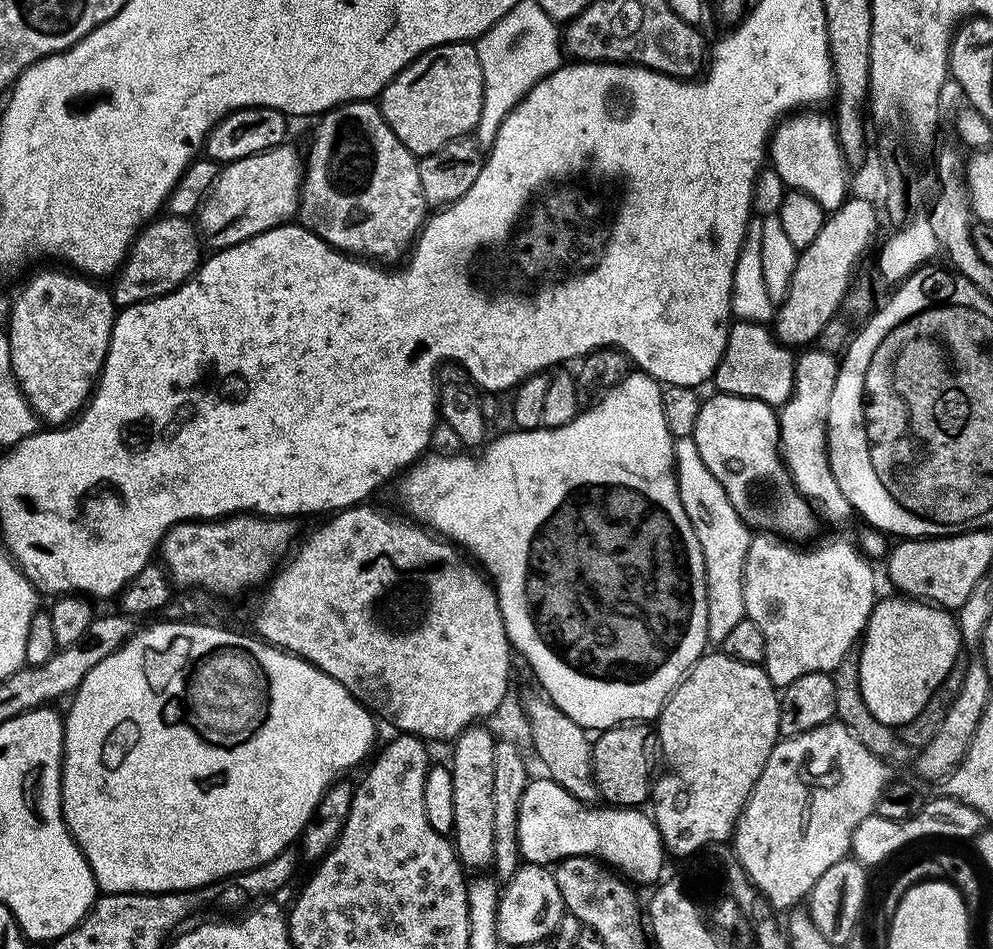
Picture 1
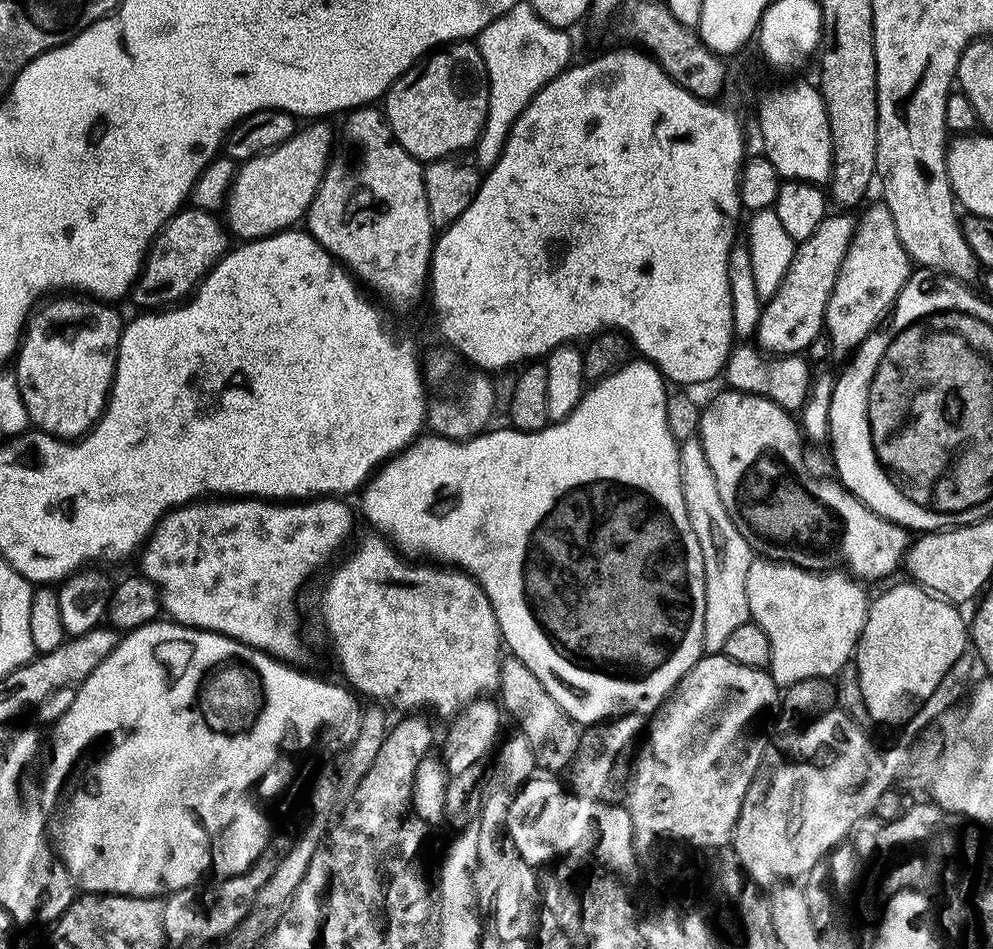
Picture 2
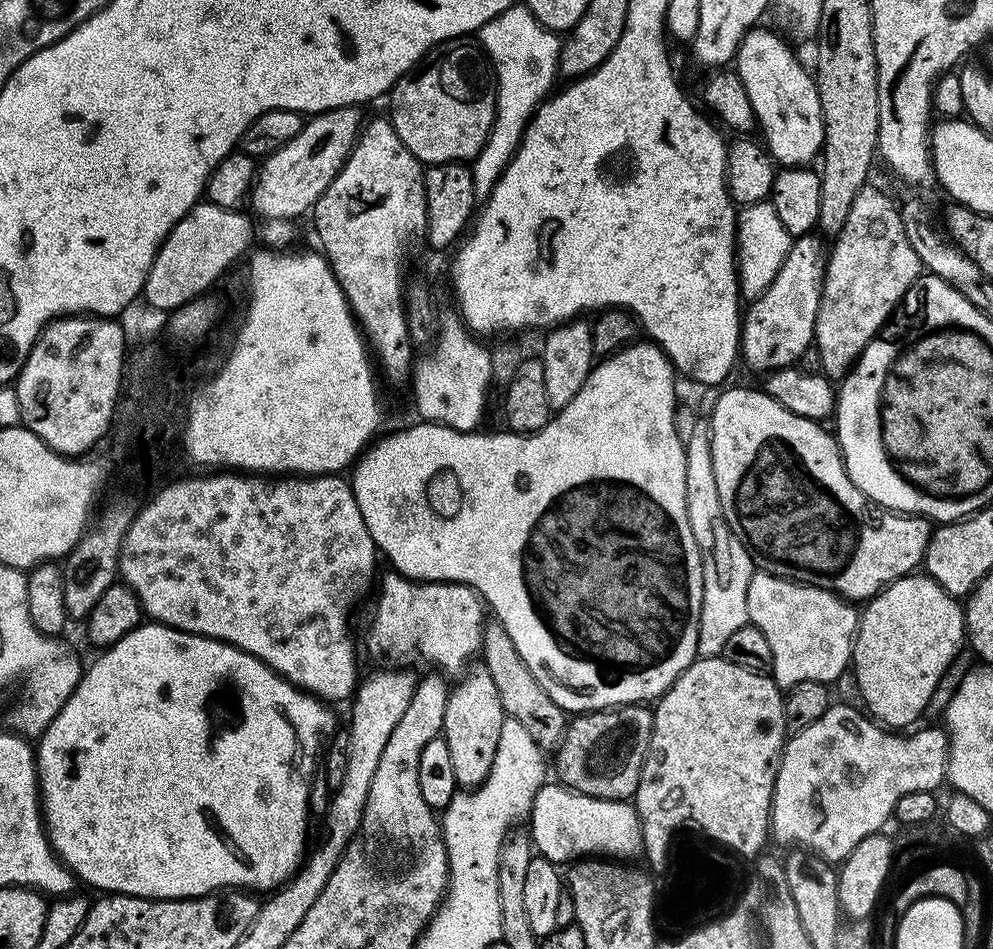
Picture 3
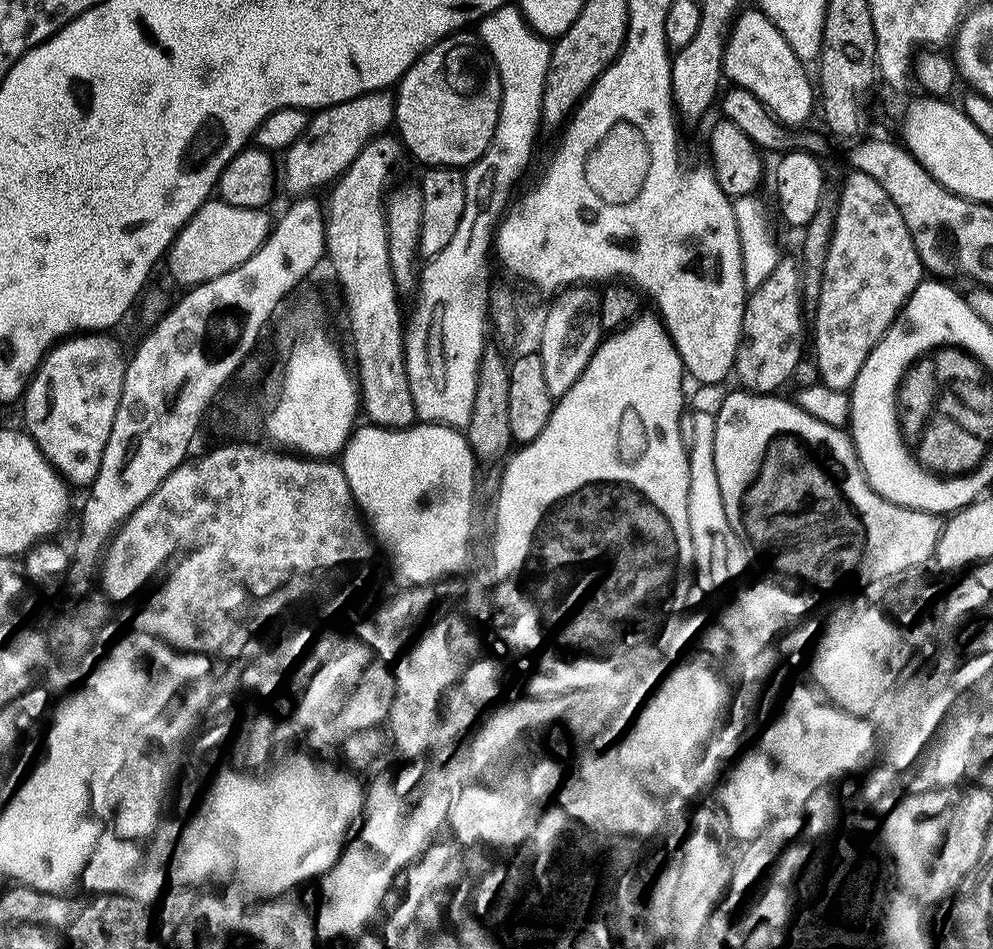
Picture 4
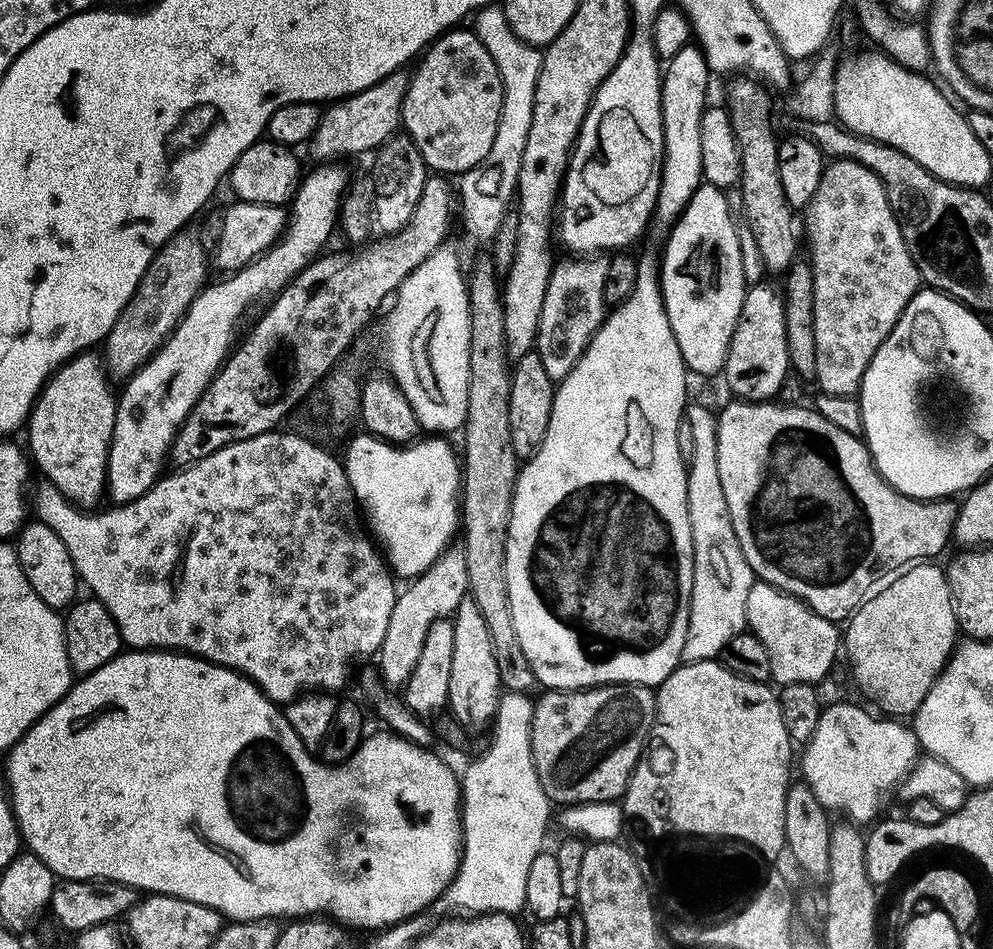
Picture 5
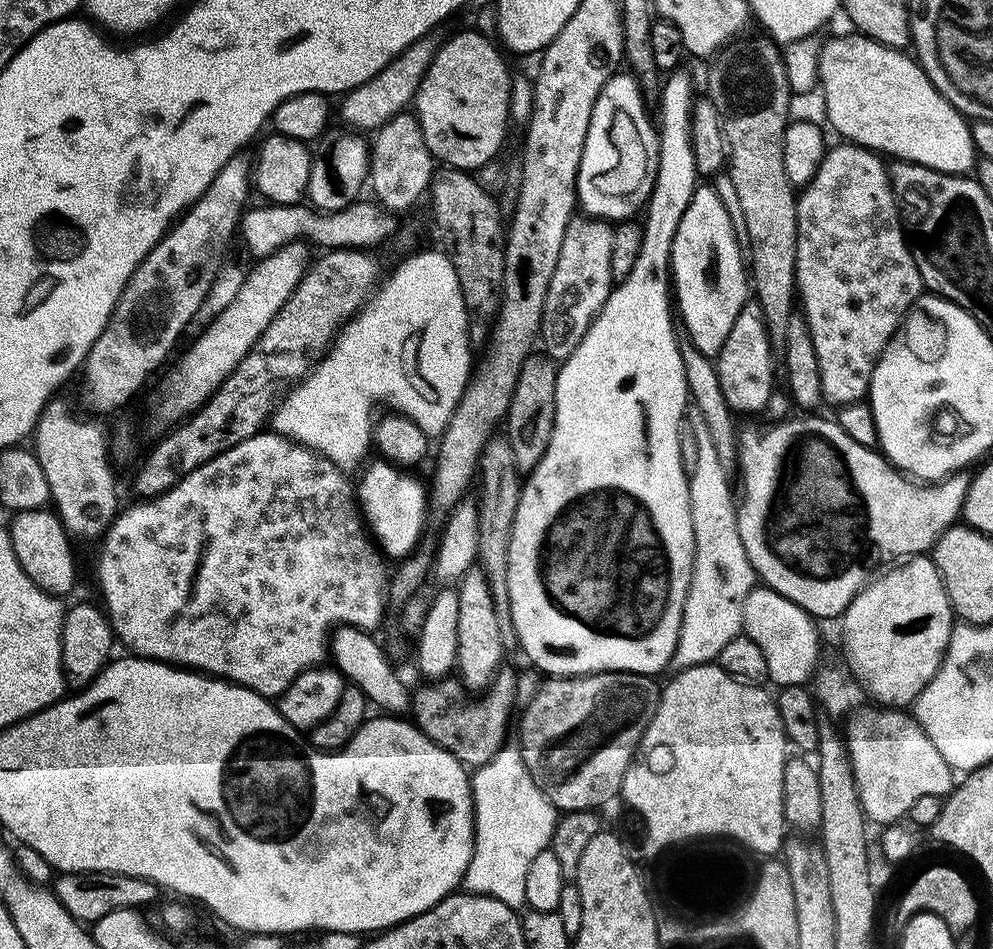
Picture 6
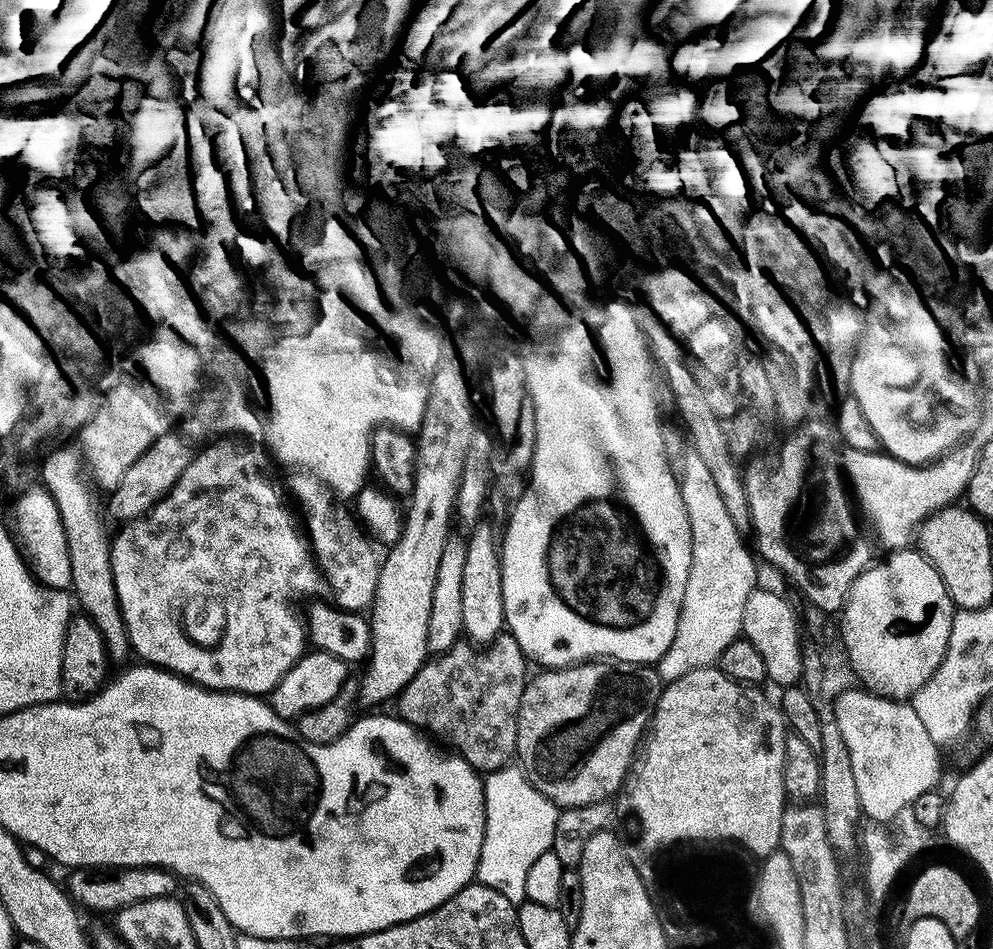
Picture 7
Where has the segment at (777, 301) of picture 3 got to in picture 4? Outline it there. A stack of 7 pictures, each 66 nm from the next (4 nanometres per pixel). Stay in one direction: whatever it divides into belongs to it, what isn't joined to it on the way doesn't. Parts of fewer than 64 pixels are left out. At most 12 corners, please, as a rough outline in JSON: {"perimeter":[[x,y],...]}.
{"perimeter":[[800,265],[742,304],[734,380],[772,394],[804,352]]}

